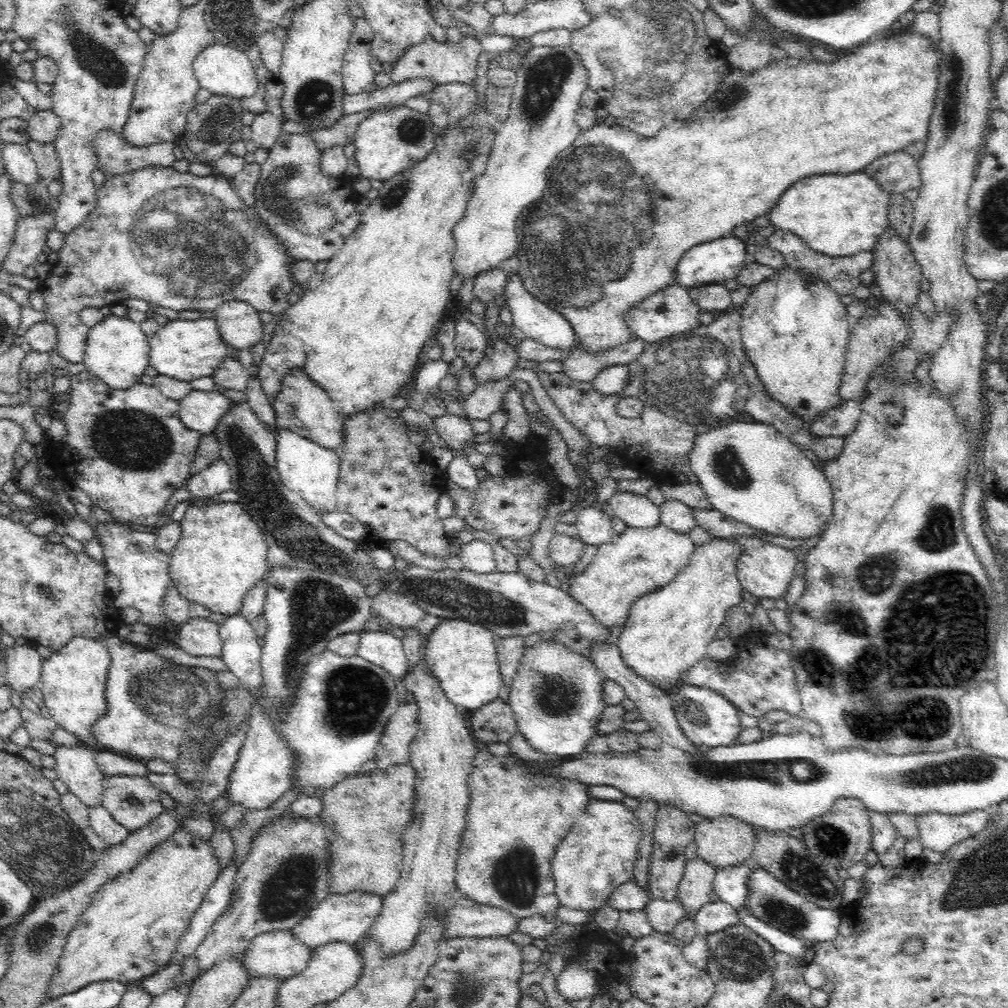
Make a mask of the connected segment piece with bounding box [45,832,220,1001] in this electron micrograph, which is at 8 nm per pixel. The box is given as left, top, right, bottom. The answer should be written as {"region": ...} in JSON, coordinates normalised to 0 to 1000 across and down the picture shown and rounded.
{"region":[[[172,825],[151,840],[128,864],[105,872],[92,887],[87,903],[78,909],[67,929],[55,968],[51,970],[47,980],[46,993],[75,984],[91,974],[113,972],[129,976],[151,968],[159,960],[165,960],[171,954],[177,933],[183,929],[191,907],[217,867],[216,852],[212,849],[208,835],[200,835],[187,825]]]}

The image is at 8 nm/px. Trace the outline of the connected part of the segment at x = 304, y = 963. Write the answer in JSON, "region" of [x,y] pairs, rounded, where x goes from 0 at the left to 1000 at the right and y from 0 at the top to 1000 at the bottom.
{"region":[[[272,923],[250,932],[250,937],[246,938],[240,951],[249,966],[249,972],[255,968],[267,968],[281,970],[282,974],[305,960],[310,944],[311,942],[298,935],[298,932],[294,932],[288,923]]]}

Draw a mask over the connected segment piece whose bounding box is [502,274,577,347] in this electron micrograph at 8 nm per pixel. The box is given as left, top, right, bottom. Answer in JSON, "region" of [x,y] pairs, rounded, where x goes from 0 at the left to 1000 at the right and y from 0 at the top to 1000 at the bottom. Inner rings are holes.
{"region":[[[515,272],[503,275],[498,295],[502,296],[502,305],[508,311],[509,321],[516,325],[522,334],[546,344],[564,344],[571,339],[570,326],[566,320],[537,295],[532,295],[524,289],[520,285],[520,277]]]}

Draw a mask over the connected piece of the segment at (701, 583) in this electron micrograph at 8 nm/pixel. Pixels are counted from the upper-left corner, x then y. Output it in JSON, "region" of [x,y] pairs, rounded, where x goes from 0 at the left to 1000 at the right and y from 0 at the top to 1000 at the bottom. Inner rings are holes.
{"region":[[[708,535],[688,546],[683,562],[679,563],[661,581],[637,590],[622,609],[622,616],[611,640],[619,659],[630,665],[633,671],[652,678],[670,676],[680,665],[687,663],[695,653],[700,653],[702,639],[710,633],[710,627],[718,618],[718,609],[723,603],[731,601],[736,595],[737,581],[733,578],[730,560],[738,550],[738,543],[731,536]]]}

